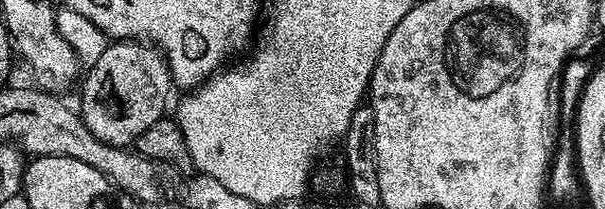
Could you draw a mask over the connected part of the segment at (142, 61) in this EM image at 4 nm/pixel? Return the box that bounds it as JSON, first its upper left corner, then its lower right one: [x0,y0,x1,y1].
[80,40,170,148]

